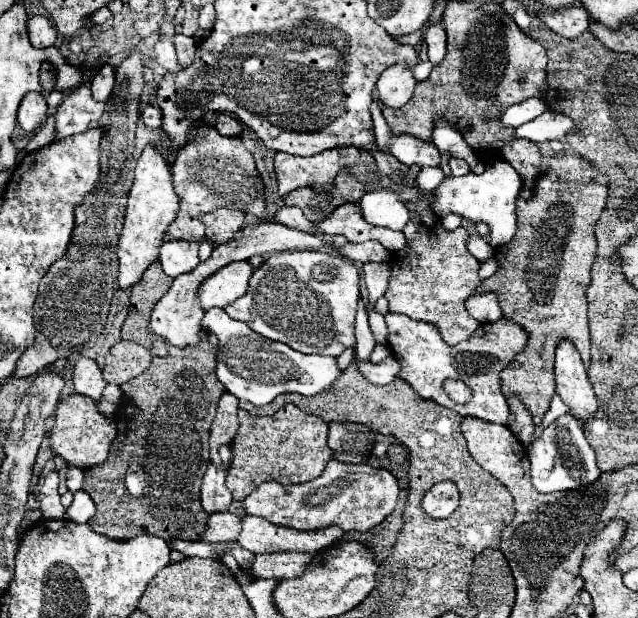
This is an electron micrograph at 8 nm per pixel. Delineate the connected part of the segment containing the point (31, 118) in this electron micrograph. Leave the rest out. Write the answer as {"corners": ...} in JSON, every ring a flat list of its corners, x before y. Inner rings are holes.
{"corners":[[27,93,19,105,19,125,25,131,35,131,37,125,45,122,47,118,47,102,39,93]]}

